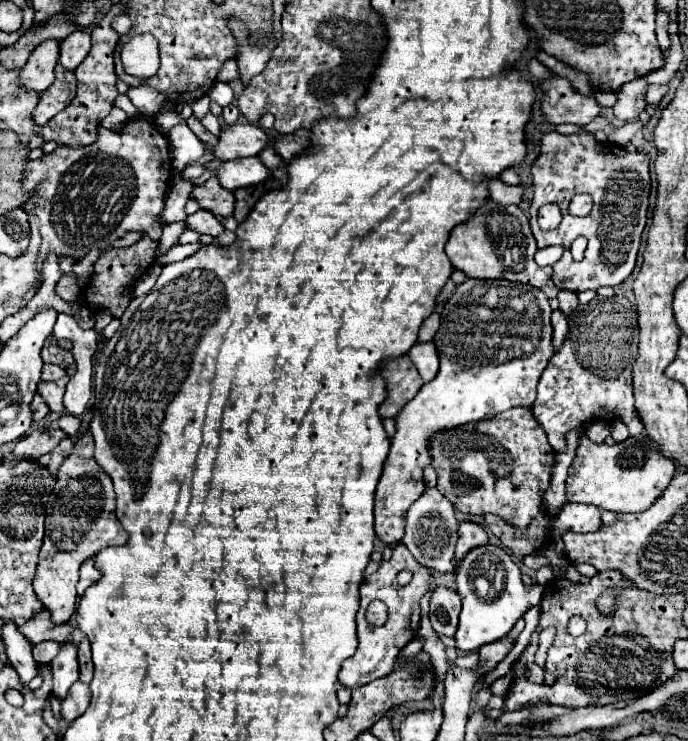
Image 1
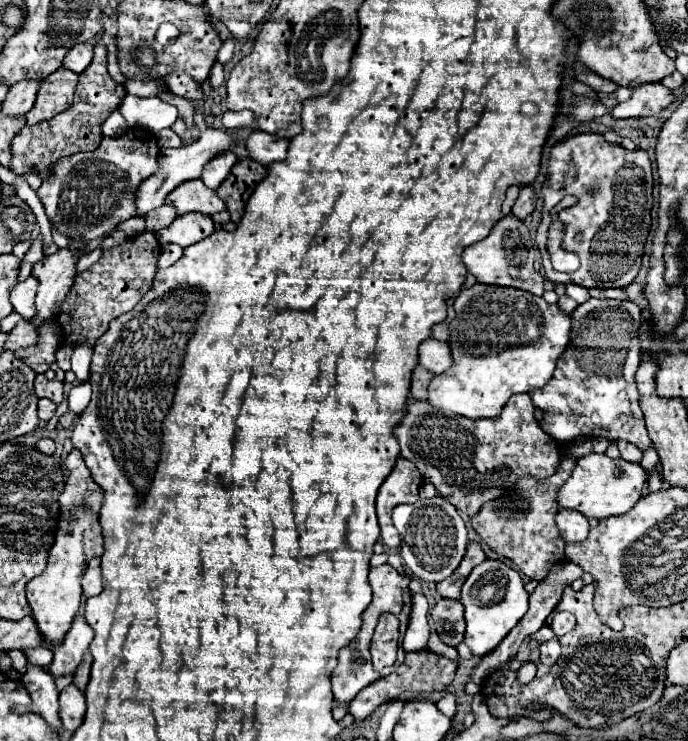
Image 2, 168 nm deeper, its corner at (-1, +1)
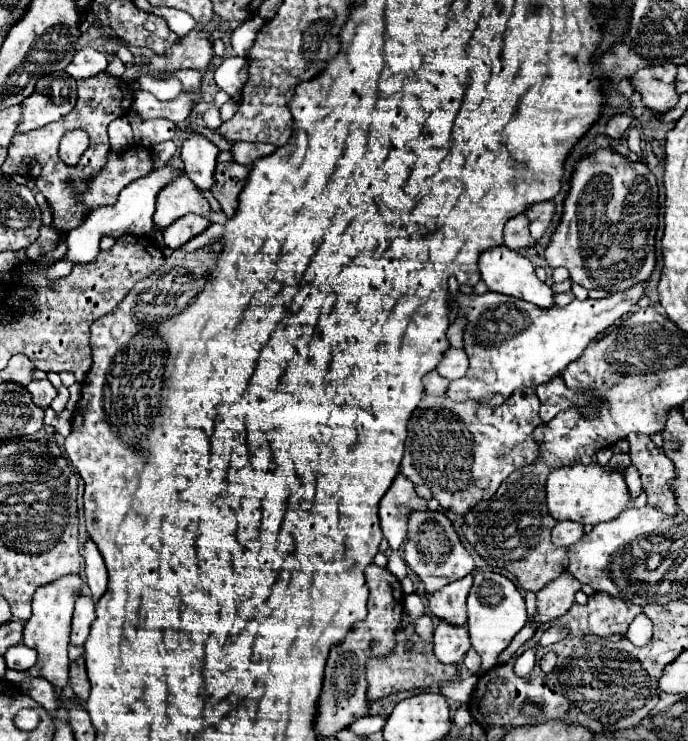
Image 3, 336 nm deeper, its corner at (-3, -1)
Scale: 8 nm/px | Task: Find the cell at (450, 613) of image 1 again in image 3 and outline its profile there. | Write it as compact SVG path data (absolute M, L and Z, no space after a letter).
M438 623L434 633L434 653L446 665L460 665L470 649L466 627L452 627L450 623Z

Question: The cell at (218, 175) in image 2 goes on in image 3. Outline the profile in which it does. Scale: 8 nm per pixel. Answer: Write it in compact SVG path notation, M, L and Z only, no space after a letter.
M192 135L182 143L180 159L186 177L200 189L212 187L212 175L216 167L218 149L204 135Z

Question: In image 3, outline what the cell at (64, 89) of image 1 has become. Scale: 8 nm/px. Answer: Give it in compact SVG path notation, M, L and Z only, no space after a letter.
M66 73L42 77L30 97L22 101L22 117L16 133L28 133L62 119L74 109L76 81Z

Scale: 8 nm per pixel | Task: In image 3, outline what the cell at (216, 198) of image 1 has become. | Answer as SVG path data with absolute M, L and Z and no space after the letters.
M180 175L158 191L156 211L154 211L152 221L162 231L168 225L172 225L176 219L184 217L186 213L196 213L196 215L208 217L210 205L202 197L200 189L196 189L196 185L186 175Z

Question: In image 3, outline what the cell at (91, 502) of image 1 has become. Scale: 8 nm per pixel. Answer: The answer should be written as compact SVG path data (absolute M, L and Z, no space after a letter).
M66 575L50 585L44 585L36 591L32 599L32 617L24 625L24 635L22 643L26 647L32 647L38 651L38 661L36 665L26 672L16 672L7 669L5 678L12 683L20 683L24 677L34 675L50 681L54 687L64 689L68 683L68 645L70 645L70 621L74 613L74 601L76 595L80 595L82 579L78 575Z

